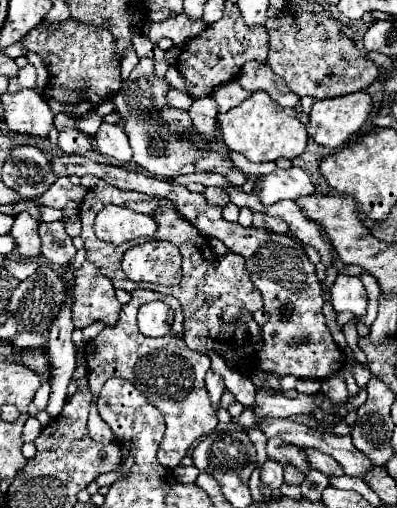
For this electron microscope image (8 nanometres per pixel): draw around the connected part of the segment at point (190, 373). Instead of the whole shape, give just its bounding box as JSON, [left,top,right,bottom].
[85,290,219,468]

